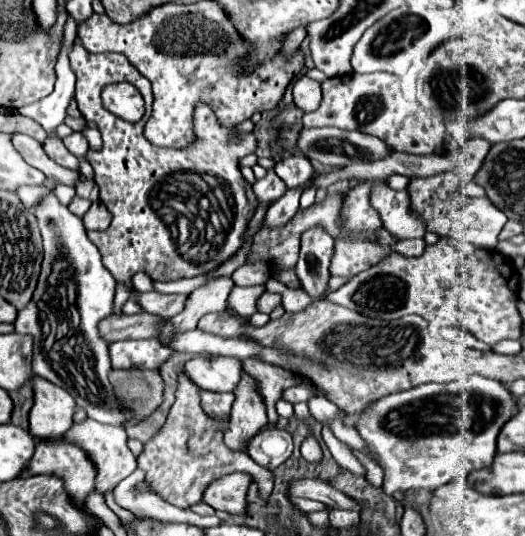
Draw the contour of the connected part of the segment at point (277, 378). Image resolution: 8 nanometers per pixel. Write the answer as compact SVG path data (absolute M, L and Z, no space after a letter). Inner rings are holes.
M246 359L244 361L244 371L256 381L258 393L262 395L262 401L266 403L266 409L268 409L268 423L272 423L274 427L278 423L278 413L276 413L274 405L280 399L280 395L282 395L284 389L304 383L314 395L324 395L322 389L318 389L312 381L308 381L308 379L296 375L296 373L284 371L280 367L258 363L256 359Z

